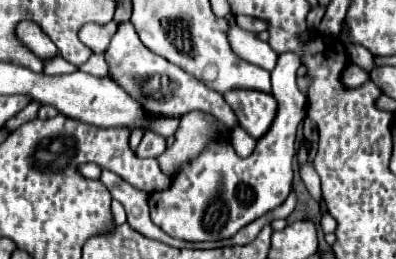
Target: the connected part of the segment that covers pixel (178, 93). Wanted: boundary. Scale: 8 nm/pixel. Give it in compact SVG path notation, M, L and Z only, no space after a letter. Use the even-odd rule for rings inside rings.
M129 21L119 23L119 31L117 31L115 39L111 39L111 45L107 49L107 63L111 65L111 79L117 81L129 95L133 95L139 103L143 103L143 107L147 107L155 115L183 117L185 113L199 109L199 111L211 113L221 123L225 123L229 129L233 129L237 125L235 113L231 111L231 107L227 105L223 95L219 95L217 91L211 91L209 87L199 83L199 79L195 79L193 75L187 75L185 71L181 71L167 59L149 51L141 43L141 39L137 37L137 33ZM153 81L159 81L157 83L159 91L151 91Z

